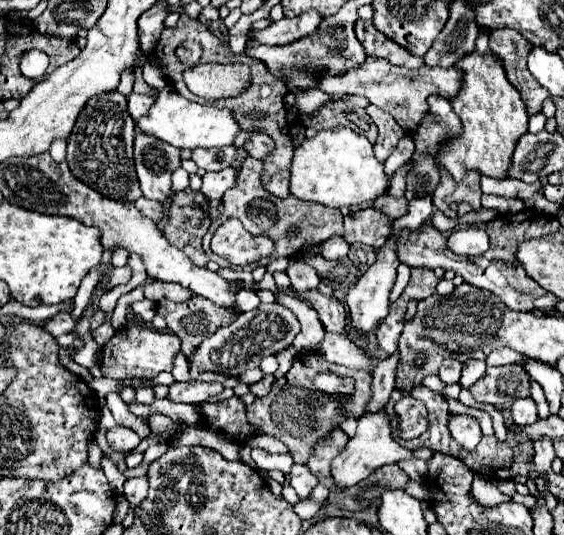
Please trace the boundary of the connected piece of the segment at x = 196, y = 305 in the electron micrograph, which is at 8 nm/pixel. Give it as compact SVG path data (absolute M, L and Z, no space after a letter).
M193 296L185 308L181 304L159 304L157 314L165 318L167 328L179 336L181 350L189 356L197 344L211 336L217 328L231 324L237 314L227 308L217 308L207 298Z

